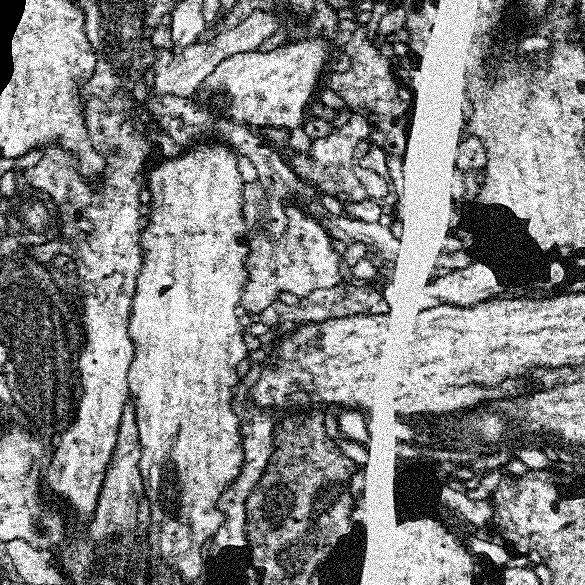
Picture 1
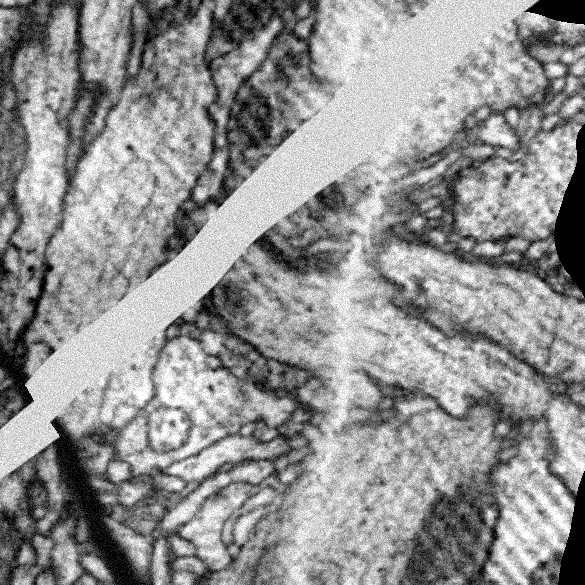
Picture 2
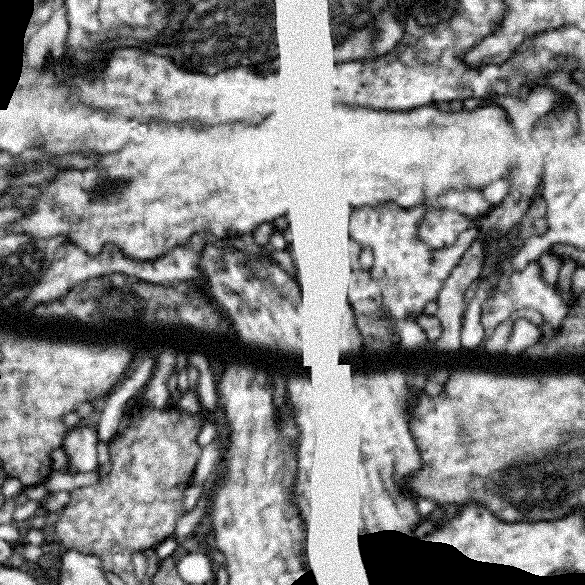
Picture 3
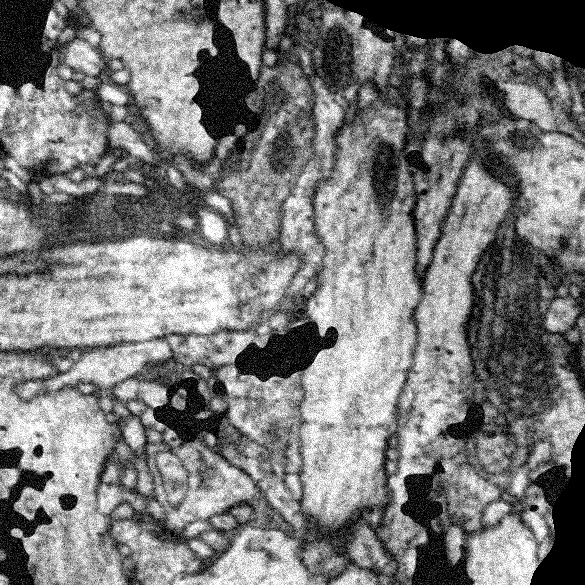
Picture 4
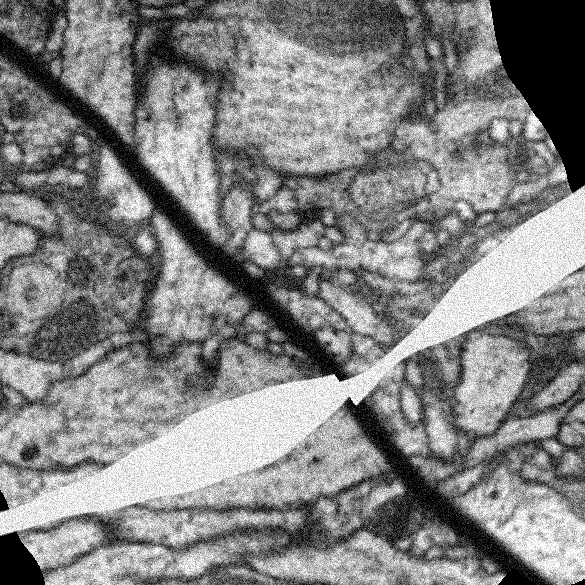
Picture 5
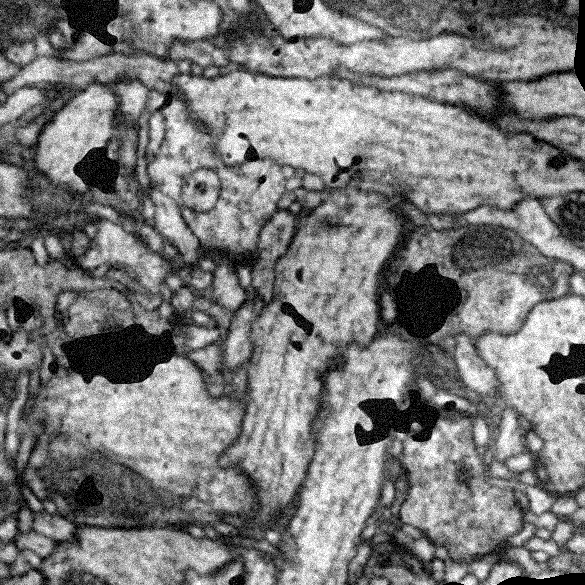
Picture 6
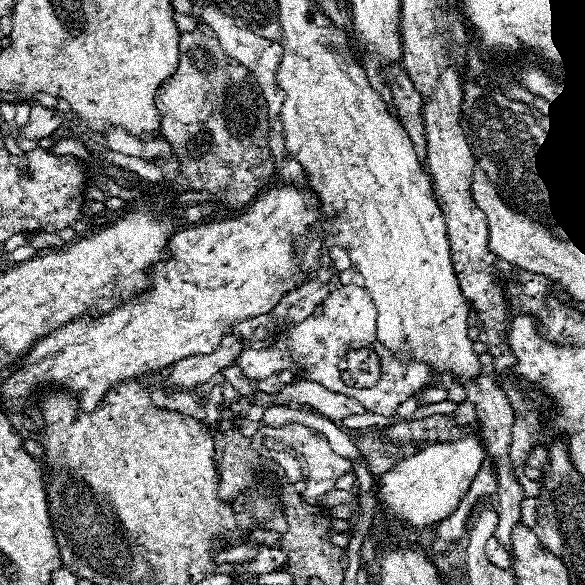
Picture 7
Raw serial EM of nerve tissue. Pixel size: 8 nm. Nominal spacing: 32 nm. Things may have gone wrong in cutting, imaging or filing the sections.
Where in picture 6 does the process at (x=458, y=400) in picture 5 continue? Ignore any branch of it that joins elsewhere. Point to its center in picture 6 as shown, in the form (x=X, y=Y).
(x=70, y=150)

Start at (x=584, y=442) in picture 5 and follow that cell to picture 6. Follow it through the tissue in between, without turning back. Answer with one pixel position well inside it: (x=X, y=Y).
(x=23, y=54)

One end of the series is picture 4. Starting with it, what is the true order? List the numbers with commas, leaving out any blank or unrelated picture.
4, 1, 3, 2, 7, 6, 5

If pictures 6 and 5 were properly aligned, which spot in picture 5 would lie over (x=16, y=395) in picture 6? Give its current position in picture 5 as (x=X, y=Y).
(x=455, y=83)

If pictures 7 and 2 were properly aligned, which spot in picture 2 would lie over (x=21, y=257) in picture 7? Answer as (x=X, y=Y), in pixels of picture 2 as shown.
(x=514, y=259)

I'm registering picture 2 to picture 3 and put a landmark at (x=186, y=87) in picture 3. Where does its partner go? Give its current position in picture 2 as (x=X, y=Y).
(x=40, y=142)

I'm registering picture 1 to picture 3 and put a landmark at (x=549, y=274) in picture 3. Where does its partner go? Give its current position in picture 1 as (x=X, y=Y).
(x=325, y=131)

